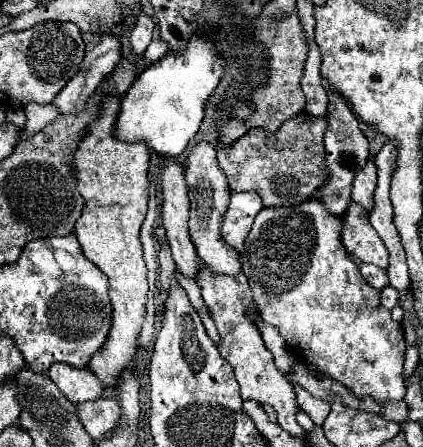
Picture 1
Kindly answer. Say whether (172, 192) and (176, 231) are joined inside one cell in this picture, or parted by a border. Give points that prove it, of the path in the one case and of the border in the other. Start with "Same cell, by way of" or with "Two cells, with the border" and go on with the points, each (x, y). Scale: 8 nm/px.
Same cell, by way of (179, 214)

